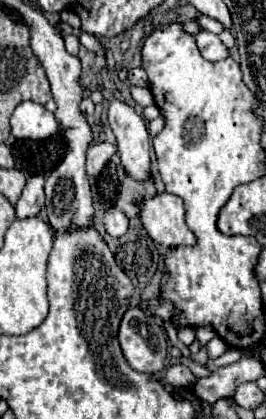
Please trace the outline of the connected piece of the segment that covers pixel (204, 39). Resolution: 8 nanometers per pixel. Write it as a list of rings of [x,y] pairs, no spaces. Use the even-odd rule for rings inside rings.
[[[200,30],[194,38],[196,38],[196,44],[198,44],[200,54],[206,60],[224,60],[228,56],[228,50],[220,44],[220,38],[216,34],[206,32],[206,30]]]

